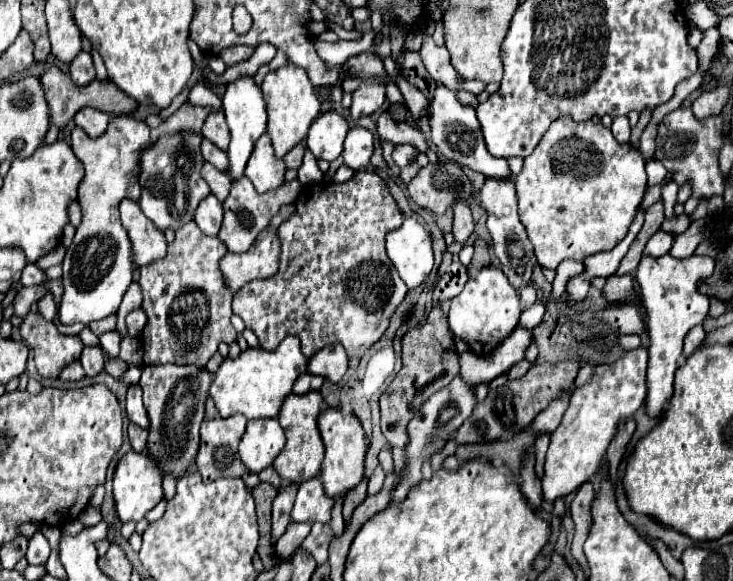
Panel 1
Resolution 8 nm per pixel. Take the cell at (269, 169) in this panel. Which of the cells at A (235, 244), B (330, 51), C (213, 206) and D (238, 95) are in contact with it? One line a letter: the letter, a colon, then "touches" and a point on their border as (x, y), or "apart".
A: touches (256, 190)
B: apart
C: apart
D: touches (250, 154)

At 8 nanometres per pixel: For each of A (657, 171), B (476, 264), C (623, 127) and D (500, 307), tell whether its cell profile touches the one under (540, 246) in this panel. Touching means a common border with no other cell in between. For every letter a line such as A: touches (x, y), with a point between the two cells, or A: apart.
A: touches (646, 173)
B: apart
C: touches (616, 138)
D: apart

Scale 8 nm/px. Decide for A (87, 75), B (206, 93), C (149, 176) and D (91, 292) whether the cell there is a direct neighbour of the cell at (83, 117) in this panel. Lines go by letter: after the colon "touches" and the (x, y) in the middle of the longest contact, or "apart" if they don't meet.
A: apart
B: apart
C: apart
D: touches (96, 137)

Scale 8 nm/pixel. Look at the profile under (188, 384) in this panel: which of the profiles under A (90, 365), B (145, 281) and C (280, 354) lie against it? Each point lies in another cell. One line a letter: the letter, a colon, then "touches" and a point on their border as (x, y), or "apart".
A: apart
B: touches (175, 363)
C: touches (210, 386)

